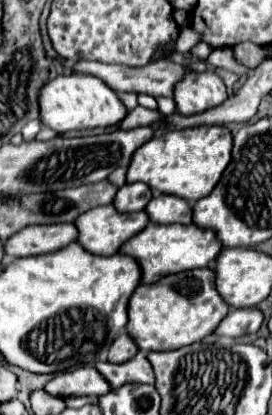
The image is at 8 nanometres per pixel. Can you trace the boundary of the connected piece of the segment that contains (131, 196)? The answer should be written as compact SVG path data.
M142 182L124 184L116 192L114 206L120 212L138 212L138 210L146 208L146 204L150 202L150 198L152 198L152 190L148 188L148 184L142 184Z

